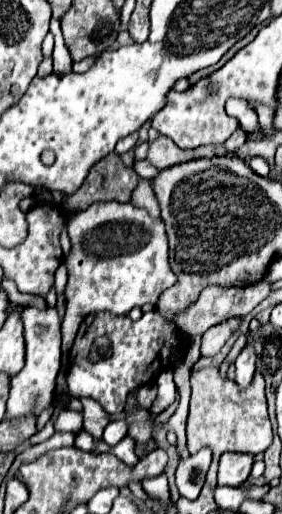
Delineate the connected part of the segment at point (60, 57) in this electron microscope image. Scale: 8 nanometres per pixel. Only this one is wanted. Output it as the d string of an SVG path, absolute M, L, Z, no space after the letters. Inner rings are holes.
M52 17L49 31L53 34L55 41L52 53L53 73L68 74L71 72L73 61L61 32L60 21Z

